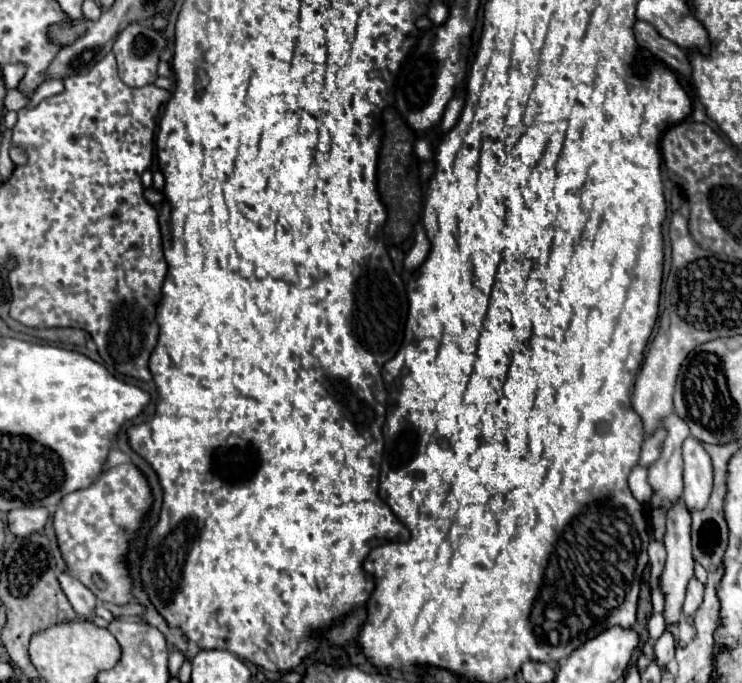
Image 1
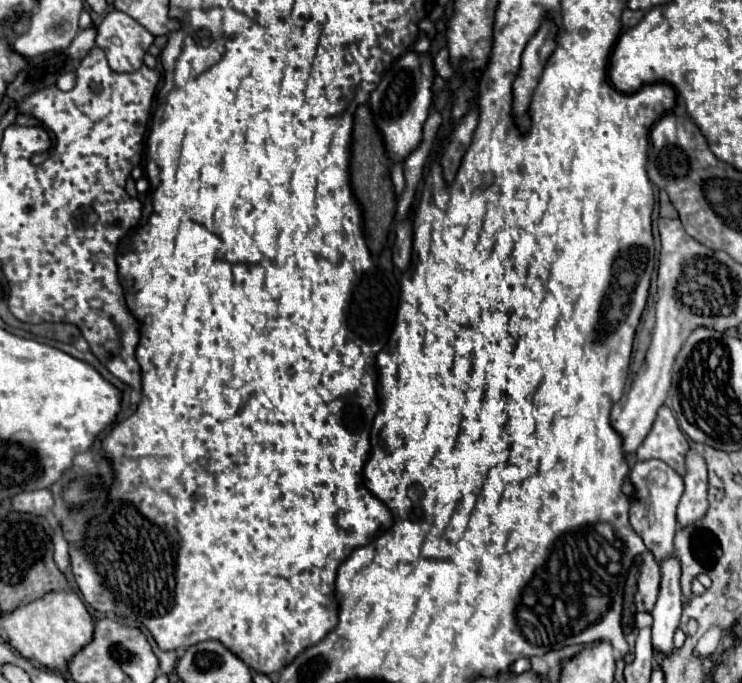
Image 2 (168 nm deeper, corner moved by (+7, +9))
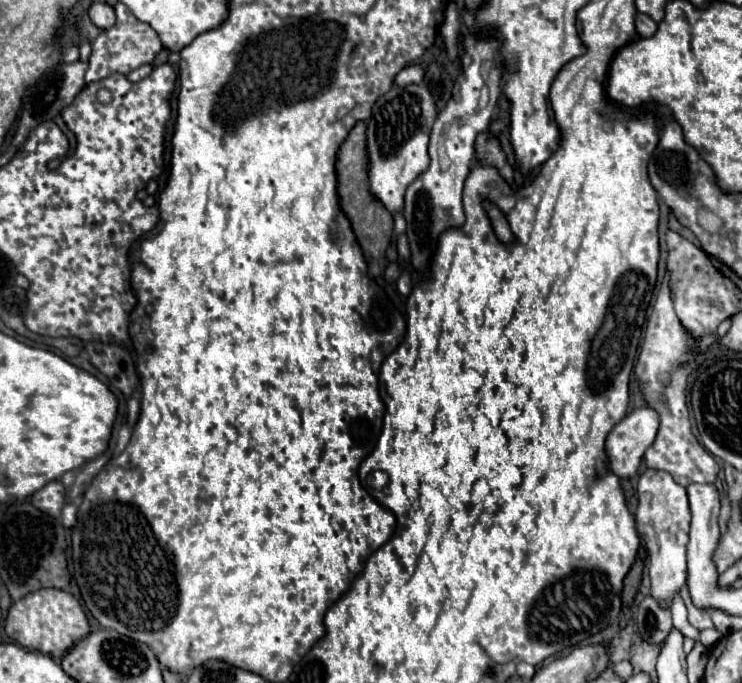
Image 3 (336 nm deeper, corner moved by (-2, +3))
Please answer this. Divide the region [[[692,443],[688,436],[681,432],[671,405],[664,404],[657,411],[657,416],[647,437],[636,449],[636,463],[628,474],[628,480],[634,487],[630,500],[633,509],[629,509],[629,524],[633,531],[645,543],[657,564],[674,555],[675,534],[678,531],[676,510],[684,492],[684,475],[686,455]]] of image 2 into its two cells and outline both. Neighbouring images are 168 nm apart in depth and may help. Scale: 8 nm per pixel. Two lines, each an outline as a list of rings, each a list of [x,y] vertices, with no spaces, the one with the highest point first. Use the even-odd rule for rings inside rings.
[[[664,404],[657,411],[657,416],[647,437],[636,449],[636,459],[648,461],[657,459],[667,463],[678,475],[687,473],[686,455],[692,443],[681,432],[671,405]]]
[[[650,459],[637,460],[630,468],[627,479],[634,487],[630,500],[633,509],[629,509],[628,513],[629,524],[661,566],[664,560],[674,555],[675,534],[679,528],[676,510],[684,492],[684,476],[678,475],[664,461]]]

